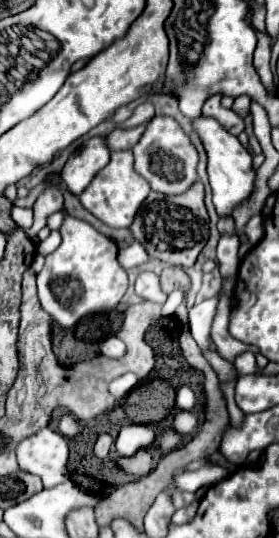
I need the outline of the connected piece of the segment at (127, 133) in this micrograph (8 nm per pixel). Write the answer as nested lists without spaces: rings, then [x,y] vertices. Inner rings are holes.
[[[141,123],[139,127],[131,129],[115,129],[109,133],[109,149],[119,151],[119,149],[131,149],[135,141],[143,137],[143,129],[147,129],[147,123]]]

